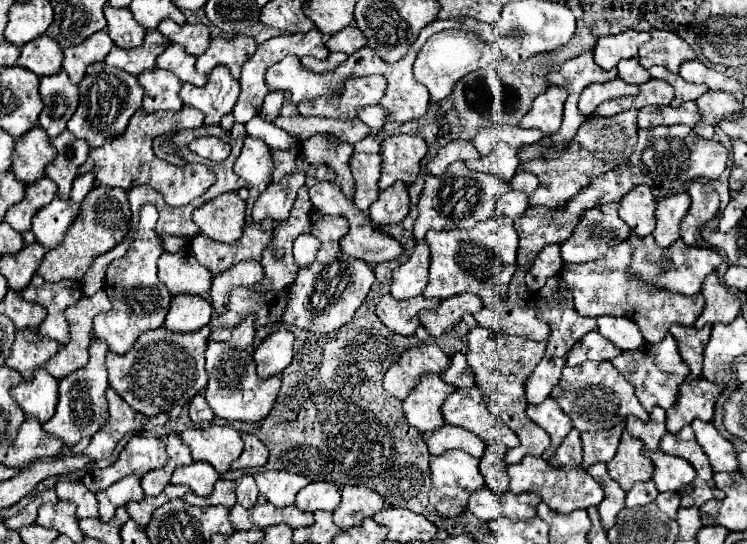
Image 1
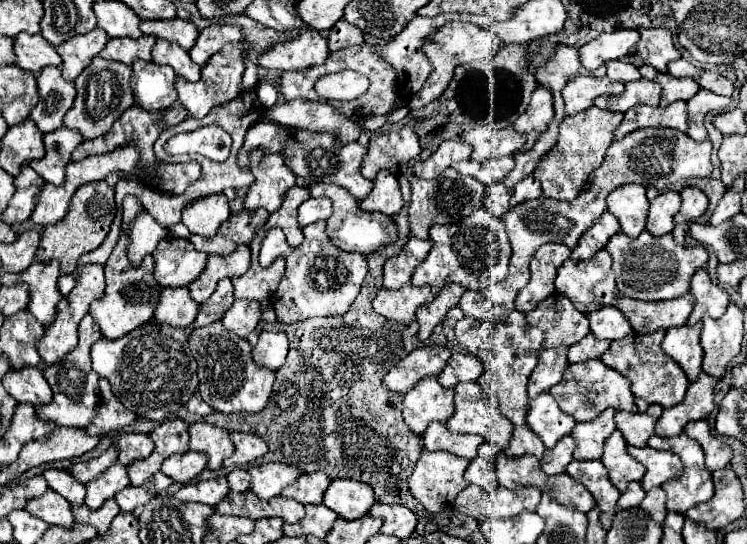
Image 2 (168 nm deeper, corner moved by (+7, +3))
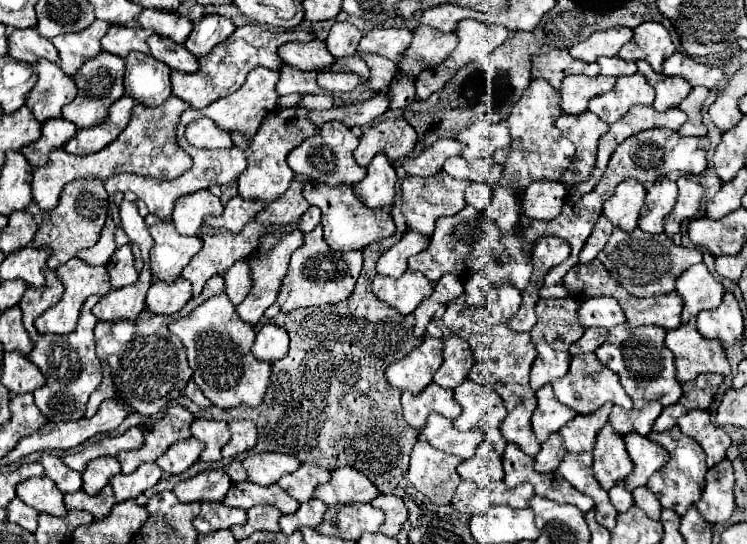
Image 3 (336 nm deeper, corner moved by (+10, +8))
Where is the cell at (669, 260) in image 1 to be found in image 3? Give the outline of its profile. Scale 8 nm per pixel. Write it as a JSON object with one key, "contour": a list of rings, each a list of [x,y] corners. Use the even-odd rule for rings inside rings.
{"contour":[[[636,228],[632,234],[624,230],[612,232],[610,240],[606,242],[604,250],[598,254],[600,262],[606,266],[608,274],[632,296],[646,298],[654,294],[670,294],[676,290],[678,276],[688,270],[692,264],[702,262],[702,250],[698,246],[684,248],[676,246],[664,232],[662,234],[648,234]],[[652,292],[652,294],[642,294]]]}

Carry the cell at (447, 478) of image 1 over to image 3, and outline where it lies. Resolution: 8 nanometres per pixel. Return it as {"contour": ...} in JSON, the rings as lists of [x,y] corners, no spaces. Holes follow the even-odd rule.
{"contour":[[[418,440],[410,454],[410,468],[406,478],[432,504],[450,504],[462,478],[456,468],[462,460],[446,454],[424,440]]]}

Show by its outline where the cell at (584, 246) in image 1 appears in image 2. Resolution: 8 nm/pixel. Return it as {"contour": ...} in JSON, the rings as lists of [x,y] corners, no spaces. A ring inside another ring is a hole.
{"contour":[[[605,211],[597,223],[581,237],[579,245],[571,251],[571,259],[575,261],[585,261],[591,259],[599,249],[603,249],[607,245],[607,241],[619,231],[619,223],[615,221],[615,217]]]}

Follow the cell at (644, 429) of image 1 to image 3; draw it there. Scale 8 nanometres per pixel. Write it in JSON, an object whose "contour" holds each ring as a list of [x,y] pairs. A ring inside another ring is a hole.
{"contour":[[[656,400],[648,402],[642,410],[628,410],[628,412],[622,410],[620,406],[614,406],[608,422],[612,424],[612,428],[620,436],[630,434],[630,432],[638,432],[642,436],[648,436],[652,430],[652,424],[660,416],[660,412],[662,412],[662,406]]]}

